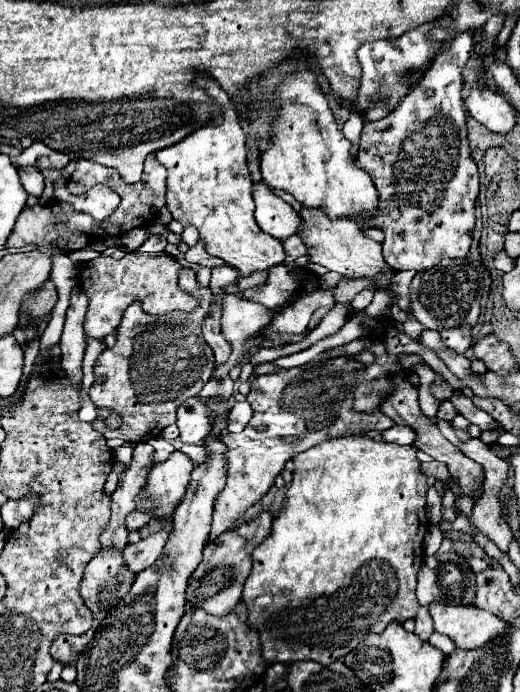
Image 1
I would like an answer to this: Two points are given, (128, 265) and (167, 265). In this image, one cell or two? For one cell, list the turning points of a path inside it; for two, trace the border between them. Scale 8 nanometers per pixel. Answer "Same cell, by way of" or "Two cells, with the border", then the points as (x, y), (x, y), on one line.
Same cell, by way of (132, 266)

